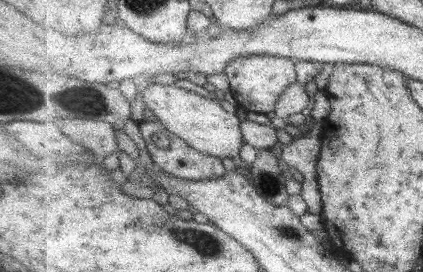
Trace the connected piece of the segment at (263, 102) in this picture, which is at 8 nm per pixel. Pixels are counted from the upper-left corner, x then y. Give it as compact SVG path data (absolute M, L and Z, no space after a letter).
M269 55L242 56L232 60L226 68L225 74L238 107L260 114L275 112L280 96L292 84L297 83L298 77L295 60Z

